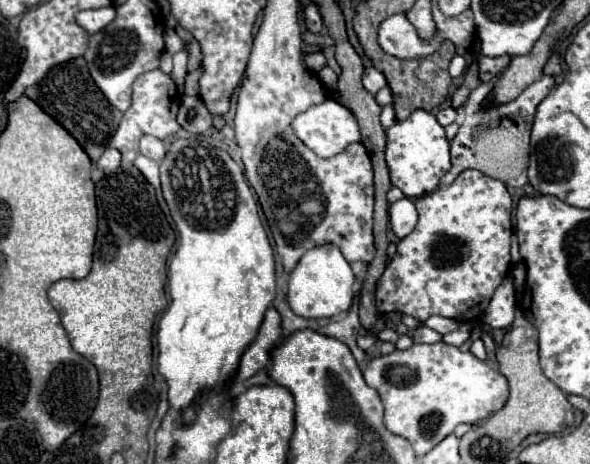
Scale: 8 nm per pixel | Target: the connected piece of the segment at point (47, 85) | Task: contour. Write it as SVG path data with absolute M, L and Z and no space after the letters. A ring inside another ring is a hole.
M75 58L75 60L69 60L65 64L55 66L49 72L49 76L45 76L39 84L31 86L25 94L31 100L39 102L41 108L47 114L51 114L59 124L63 124L83 144L83 148L87 150L87 154L91 156L93 162L99 160L99 156L103 154L105 146L113 138L113 132L117 130L121 116L123 116L97 90L93 78L87 74L87 64L83 58Z

